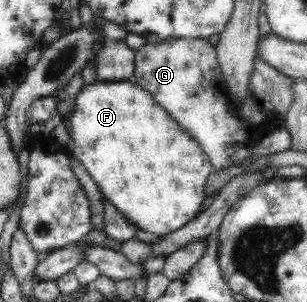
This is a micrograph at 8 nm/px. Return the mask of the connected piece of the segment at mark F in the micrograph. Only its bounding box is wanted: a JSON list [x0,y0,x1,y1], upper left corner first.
[68,80,214,235]

